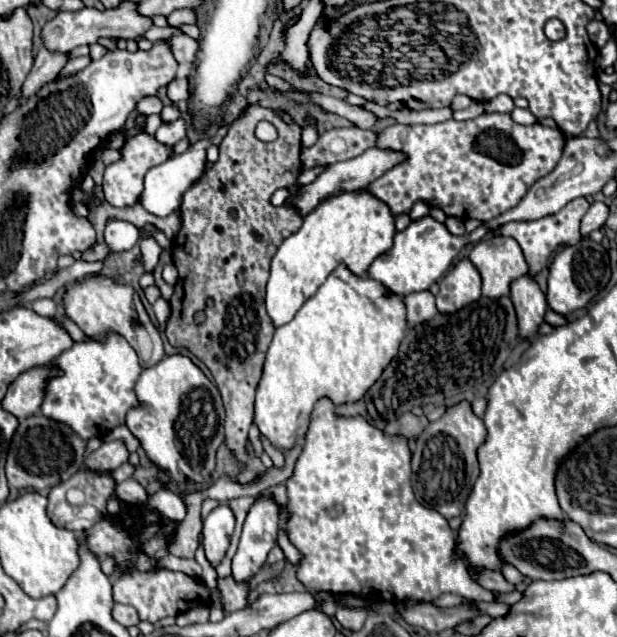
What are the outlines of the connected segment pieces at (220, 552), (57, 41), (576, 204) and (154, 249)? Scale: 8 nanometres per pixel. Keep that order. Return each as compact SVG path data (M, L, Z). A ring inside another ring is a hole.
M217 506L205 518L203 550L205 550L205 558L213 568L217 568L223 562L233 528L235 528L235 516L227 506Z
M121 2L119 8L115 10L95 10L95 8L83 8L79 12L57 12L57 16L45 24L43 28L43 42L49 50L53 52L71 52L77 46L83 44L93 44L97 42L97 38L105 36L105 38L135 38L139 34L143 34L147 28L151 28L151 18L145 16L137 16L137 12L133 12L135 4L133 2Z
M577 198L577 200L569 202L561 212L557 212L553 216L547 216L545 220L537 220L533 224L507 224L505 228L497 230L497 236L511 236L511 238L515 238L519 242L519 246L521 246L521 250L525 254L527 266L529 266L529 276L533 278L537 272L547 268L547 262L549 262L551 254L557 248L573 246L573 244L577 244L581 240L579 224L581 224L581 218L583 218L583 214L587 210L589 210L589 202L585 198Z
M147 224L143 228L143 242L141 242L141 252L143 252L143 266L145 272L153 272L155 264L159 262L159 254L161 254L161 246L149 236L151 234L151 224Z

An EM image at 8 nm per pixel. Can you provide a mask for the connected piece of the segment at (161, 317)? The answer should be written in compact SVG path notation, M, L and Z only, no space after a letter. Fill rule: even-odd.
M159 298L159 300L153 304L153 310L155 310L155 316L157 316L159 330L165 332L165 328L167 328L167 320L169 320L169 316L171 316L171 308L169 308L169 304L167 304L163 298Z

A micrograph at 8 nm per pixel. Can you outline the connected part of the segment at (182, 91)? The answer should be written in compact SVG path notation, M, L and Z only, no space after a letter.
M181 80L181 82L171 82L169 88L167 88L167 96L173 104L177 102L183 102L189 98L189 88L187 88L187 80Z

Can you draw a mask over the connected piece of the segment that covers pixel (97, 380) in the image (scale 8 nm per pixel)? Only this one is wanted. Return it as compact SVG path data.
M109 334L103 344L93 338L75 342L71 350L65 350L55 358L55 364L63 370L63 376L49 380L41 412L57 422L69 424L81 438L89 440L111 432L125 422L127 410L137 406L135 382L141 374L141 366L135 350L123 336Z

